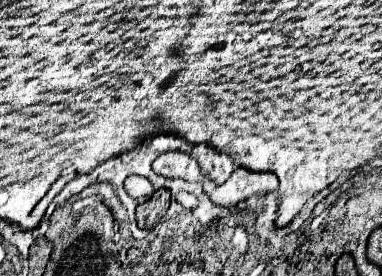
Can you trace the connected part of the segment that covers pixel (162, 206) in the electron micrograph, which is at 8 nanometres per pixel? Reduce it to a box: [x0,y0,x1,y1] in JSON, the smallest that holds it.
[136,188,170,230]

